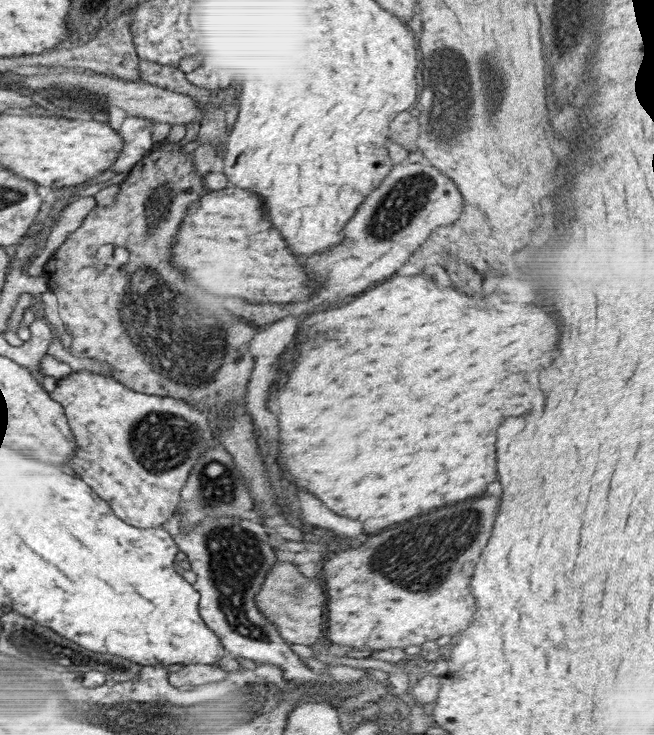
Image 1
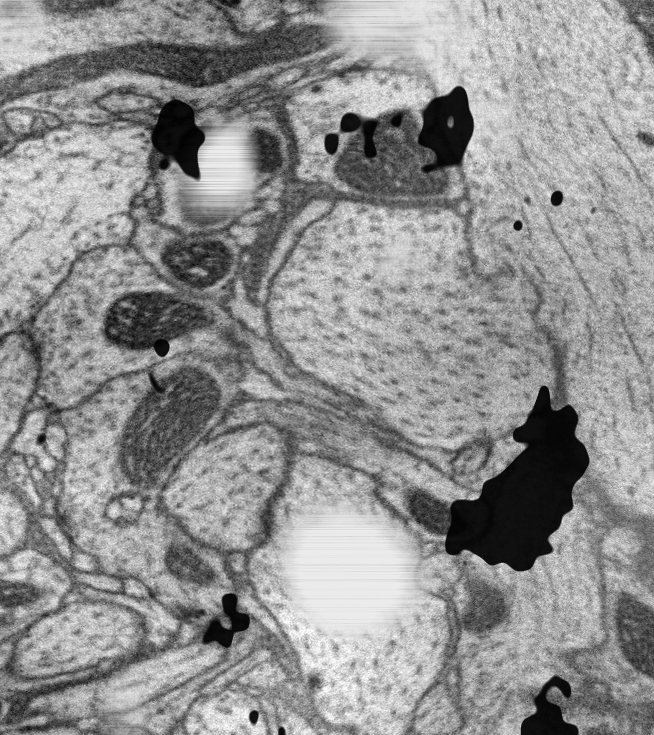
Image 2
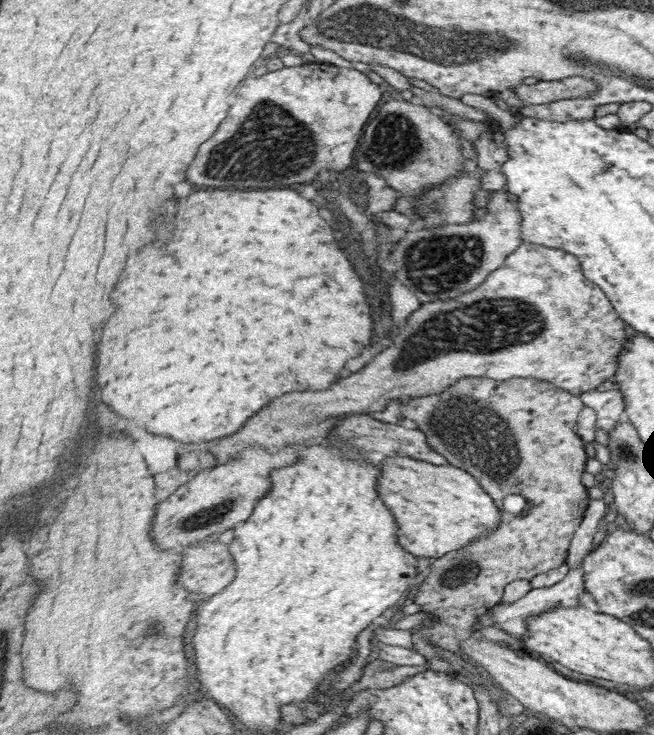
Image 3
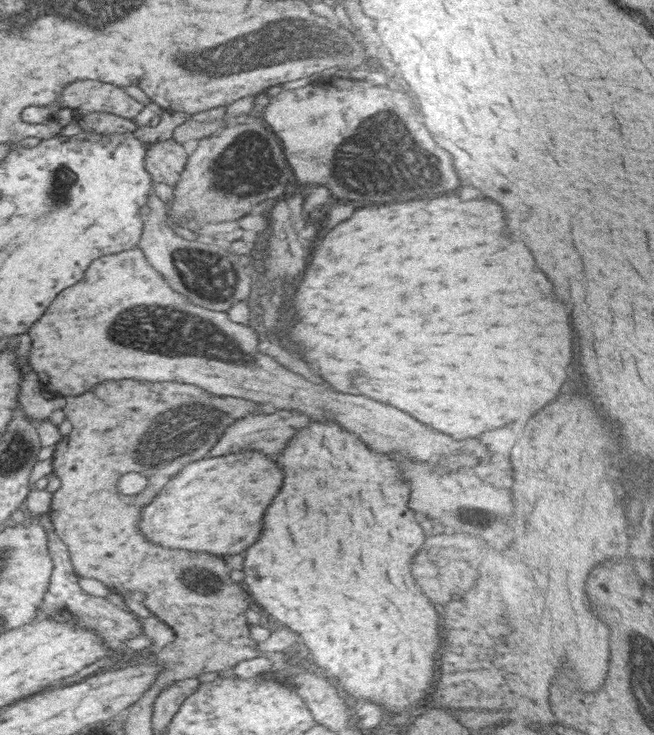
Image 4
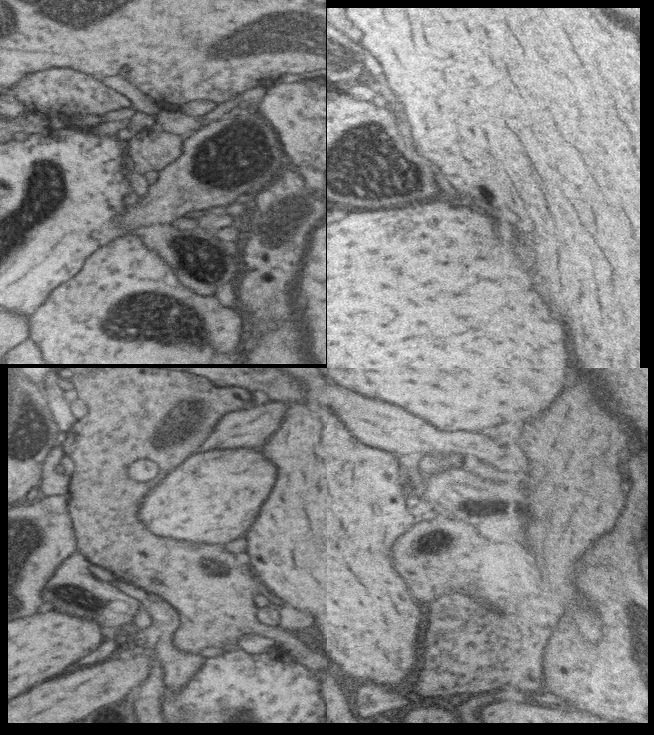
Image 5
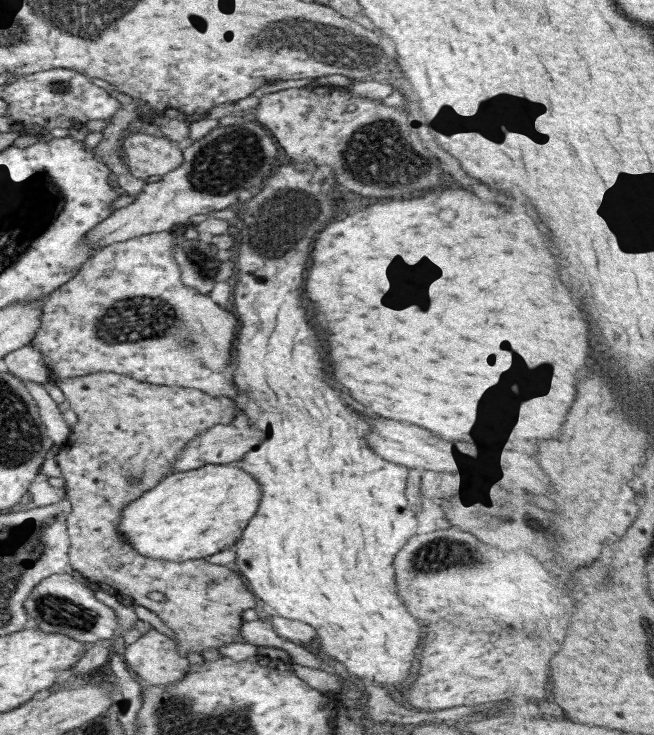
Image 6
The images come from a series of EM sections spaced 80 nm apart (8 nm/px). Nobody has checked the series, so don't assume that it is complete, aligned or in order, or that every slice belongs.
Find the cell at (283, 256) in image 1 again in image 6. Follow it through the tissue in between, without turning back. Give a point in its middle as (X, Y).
(201, 512)

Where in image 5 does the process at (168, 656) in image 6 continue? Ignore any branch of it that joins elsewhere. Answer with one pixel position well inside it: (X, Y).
(178, 666)

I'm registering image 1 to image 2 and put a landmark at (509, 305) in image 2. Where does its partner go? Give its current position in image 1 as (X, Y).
(525, 396)

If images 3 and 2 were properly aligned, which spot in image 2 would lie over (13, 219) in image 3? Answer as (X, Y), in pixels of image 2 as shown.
(642, 224)

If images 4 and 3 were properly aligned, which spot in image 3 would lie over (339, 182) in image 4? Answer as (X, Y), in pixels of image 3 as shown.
(307, 164)

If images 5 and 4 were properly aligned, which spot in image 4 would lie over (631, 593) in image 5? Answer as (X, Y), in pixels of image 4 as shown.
(637, 622)

